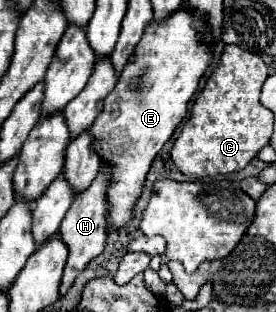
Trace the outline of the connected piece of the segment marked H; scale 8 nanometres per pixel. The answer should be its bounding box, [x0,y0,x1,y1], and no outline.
[60,164,108,296]

